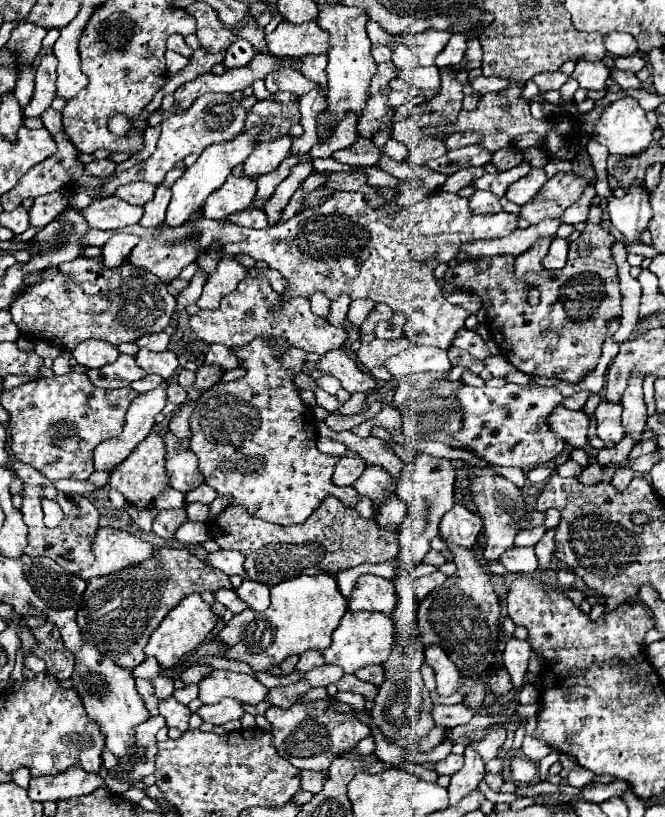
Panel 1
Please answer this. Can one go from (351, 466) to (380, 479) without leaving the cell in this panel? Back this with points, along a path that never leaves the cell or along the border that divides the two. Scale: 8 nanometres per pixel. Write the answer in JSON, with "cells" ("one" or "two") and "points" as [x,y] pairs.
{"cells":"two","points":[[351,486],[351,484],[354,484],[354,481],[356,481],[356,479],[358,479],[358,477],[362,475],[368,463]]}

